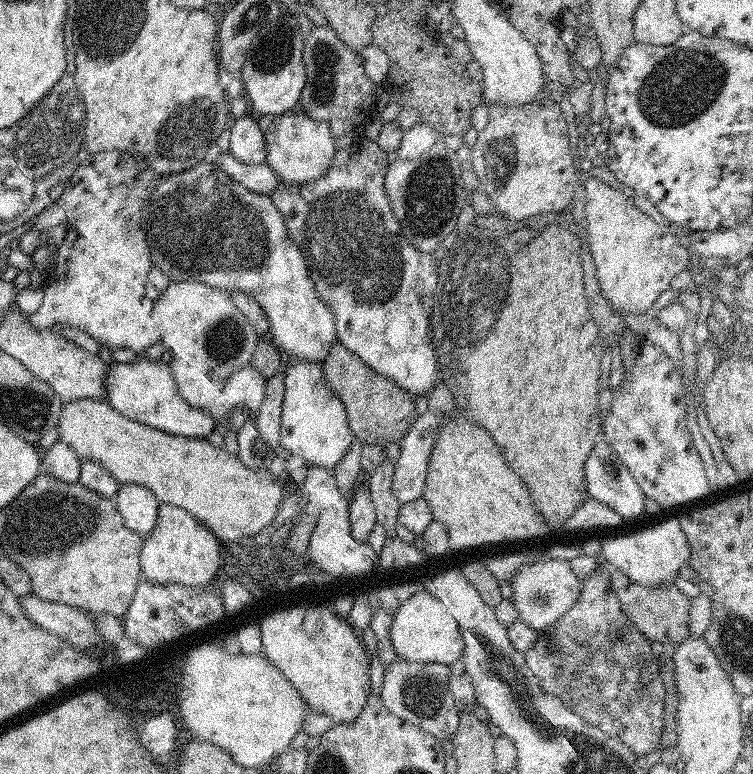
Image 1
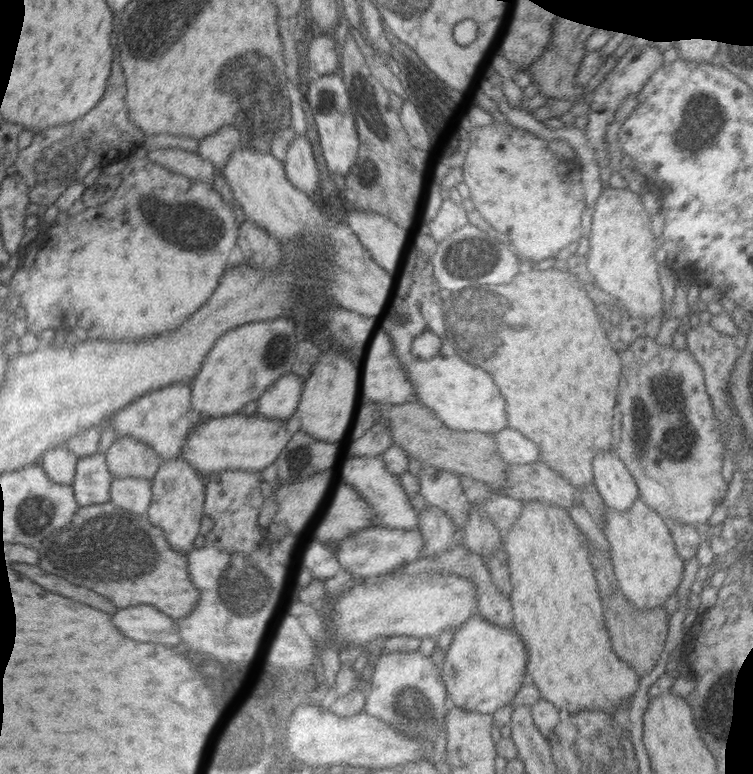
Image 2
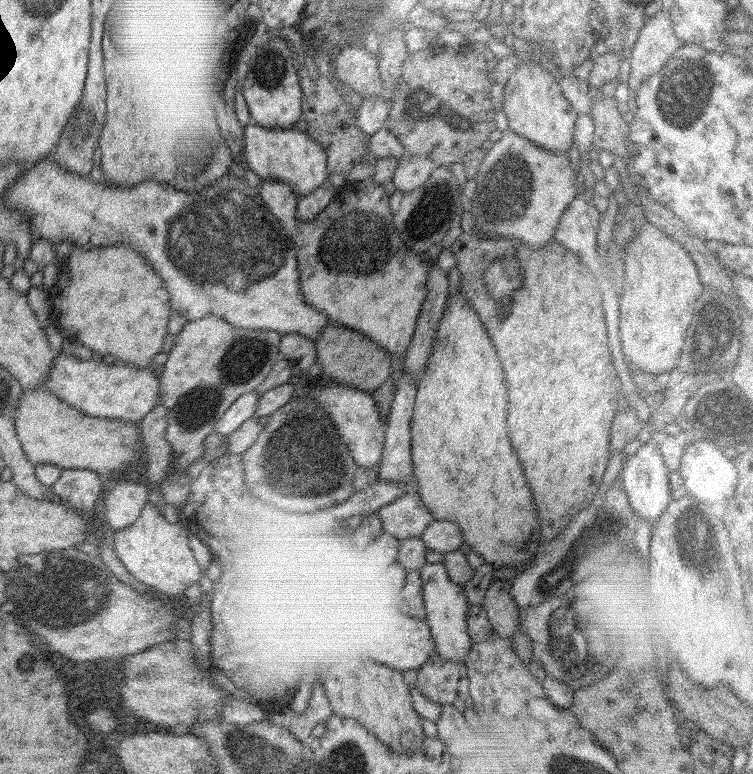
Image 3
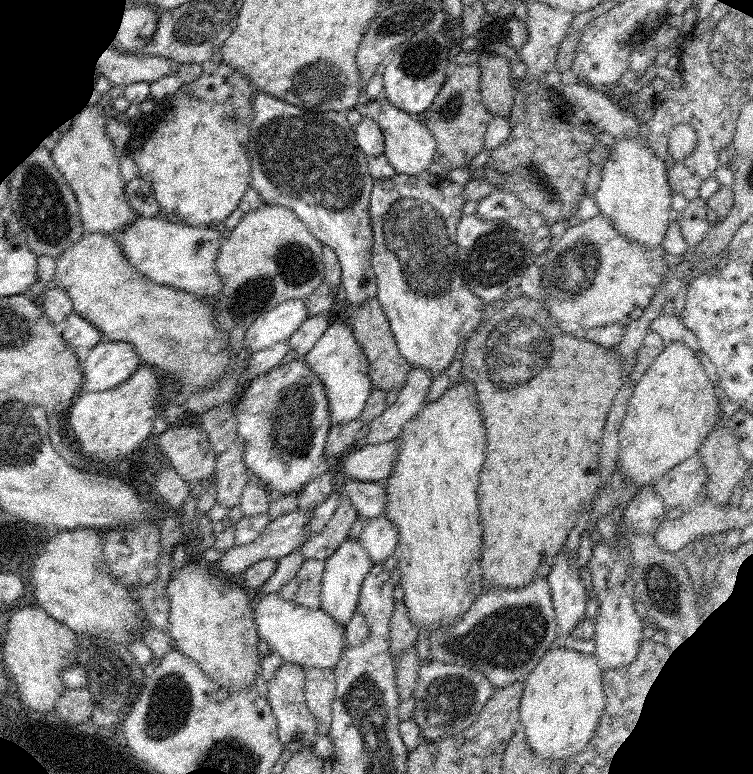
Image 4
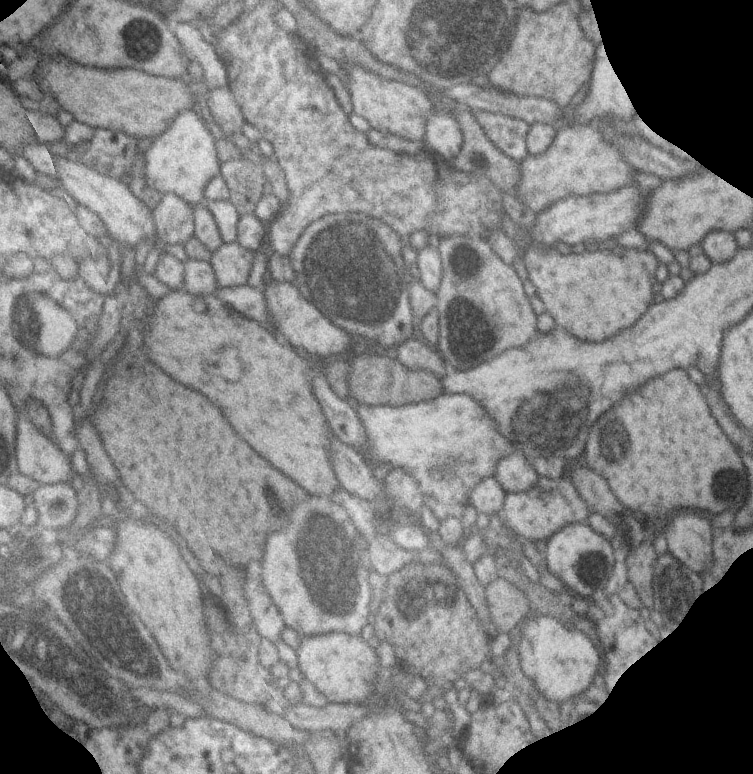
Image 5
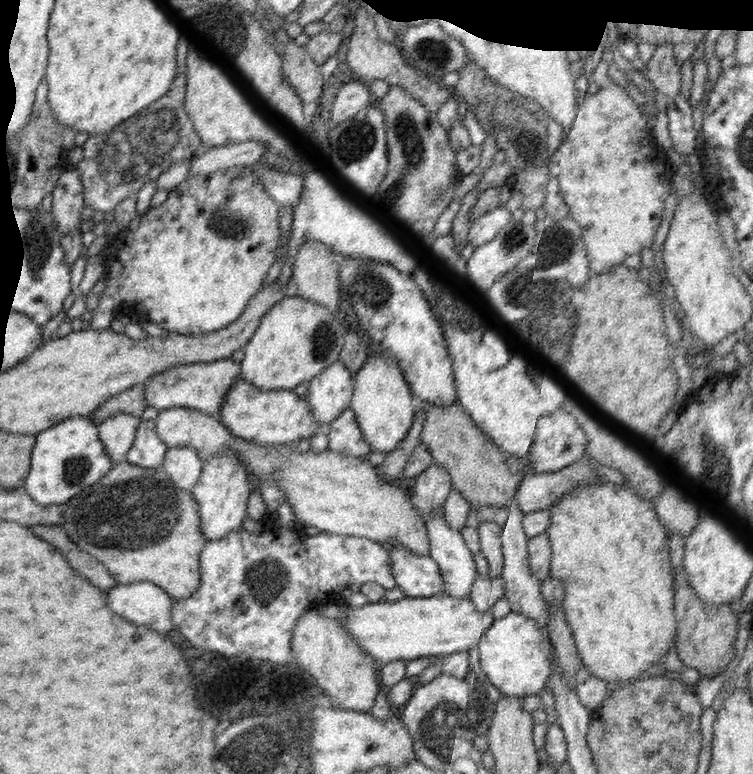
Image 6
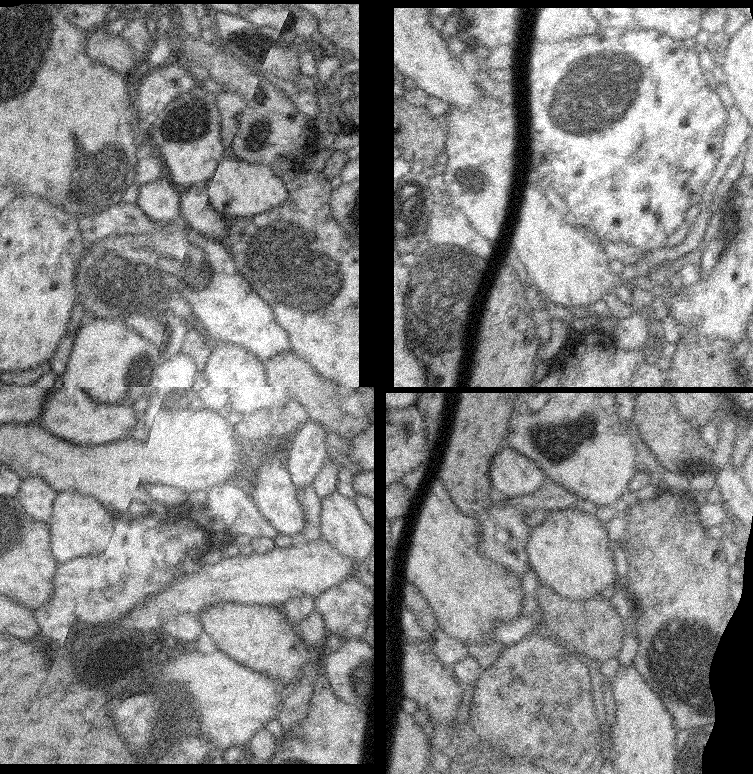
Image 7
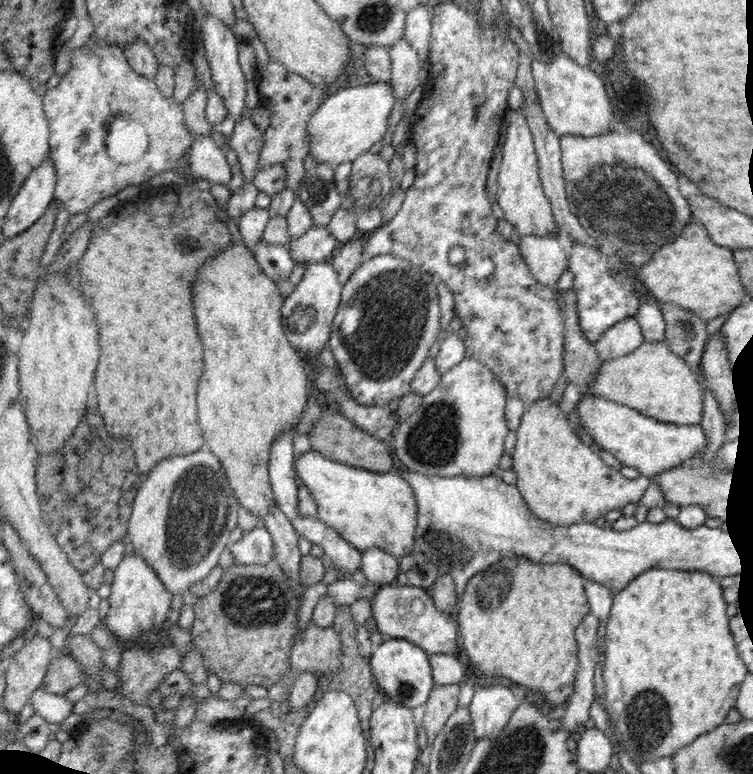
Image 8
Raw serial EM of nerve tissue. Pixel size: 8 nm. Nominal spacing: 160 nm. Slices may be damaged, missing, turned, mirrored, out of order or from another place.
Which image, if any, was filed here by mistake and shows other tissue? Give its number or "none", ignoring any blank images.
none

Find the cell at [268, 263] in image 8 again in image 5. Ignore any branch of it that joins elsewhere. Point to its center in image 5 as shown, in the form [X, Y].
[249, 301]

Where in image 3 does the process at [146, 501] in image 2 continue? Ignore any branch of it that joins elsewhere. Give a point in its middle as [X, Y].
[122, 503]

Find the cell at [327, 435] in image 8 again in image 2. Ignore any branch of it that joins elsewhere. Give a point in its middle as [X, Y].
[471, 453]

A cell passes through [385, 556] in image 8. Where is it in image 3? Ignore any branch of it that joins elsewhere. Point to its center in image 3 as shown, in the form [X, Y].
[279, 198]

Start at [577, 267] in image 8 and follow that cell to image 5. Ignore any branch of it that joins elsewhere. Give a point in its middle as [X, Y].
[508, 134]

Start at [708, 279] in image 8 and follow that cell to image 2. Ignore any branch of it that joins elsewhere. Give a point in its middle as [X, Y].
[151, 575]

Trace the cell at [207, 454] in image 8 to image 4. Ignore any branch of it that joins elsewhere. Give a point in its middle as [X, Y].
[598, 277]

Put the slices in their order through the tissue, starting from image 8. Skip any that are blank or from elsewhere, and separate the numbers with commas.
8, 5, 3, 4, 1, 7, 6, 2

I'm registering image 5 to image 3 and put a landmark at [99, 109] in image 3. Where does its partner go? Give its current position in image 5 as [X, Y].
[718, 407]

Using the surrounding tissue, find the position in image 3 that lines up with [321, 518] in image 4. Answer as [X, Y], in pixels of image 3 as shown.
[387, 536]

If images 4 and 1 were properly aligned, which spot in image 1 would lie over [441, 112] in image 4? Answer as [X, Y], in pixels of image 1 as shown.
[318, 89]

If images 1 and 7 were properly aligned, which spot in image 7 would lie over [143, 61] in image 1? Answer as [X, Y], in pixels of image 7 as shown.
[47, 114]

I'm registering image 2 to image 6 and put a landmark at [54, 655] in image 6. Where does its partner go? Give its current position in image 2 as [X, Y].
[47, 664]

